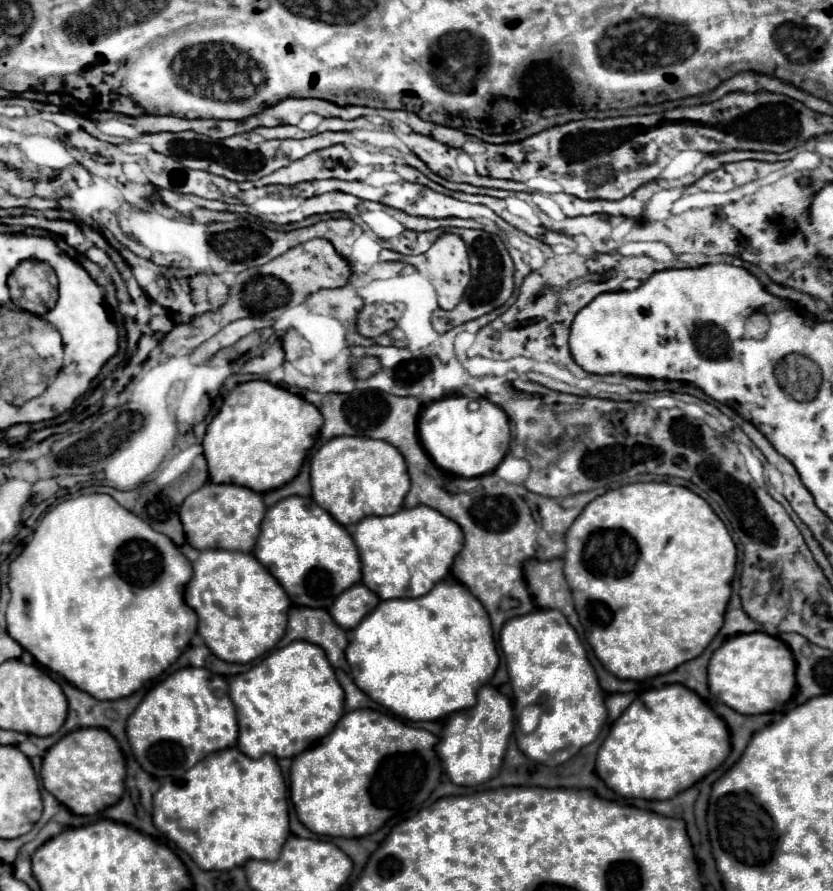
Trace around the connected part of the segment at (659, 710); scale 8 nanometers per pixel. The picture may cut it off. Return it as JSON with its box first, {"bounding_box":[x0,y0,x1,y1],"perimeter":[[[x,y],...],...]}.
{"bounding_box":[596,684,730,800],"perimeter":[[[668,684],[642,692],[612,724],[596,756],[596,774],[624,798],[668,800],[716,770],[730,754],[730,734],[696,692]]]}

